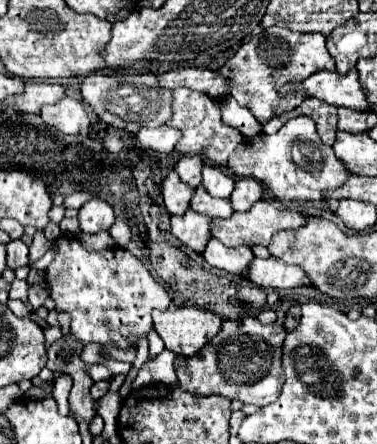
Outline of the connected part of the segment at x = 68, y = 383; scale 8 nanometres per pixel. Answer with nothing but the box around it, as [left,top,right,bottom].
[52,375,72,415]

